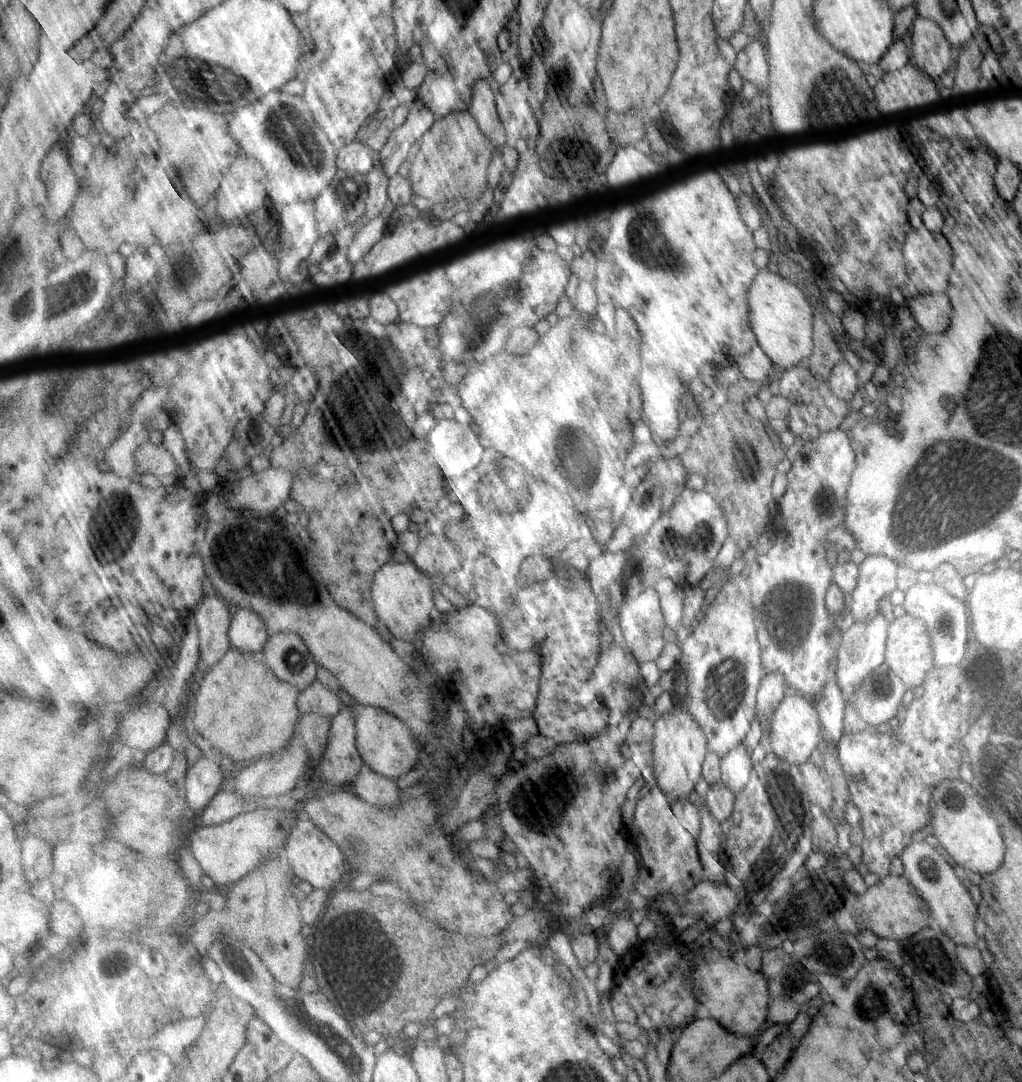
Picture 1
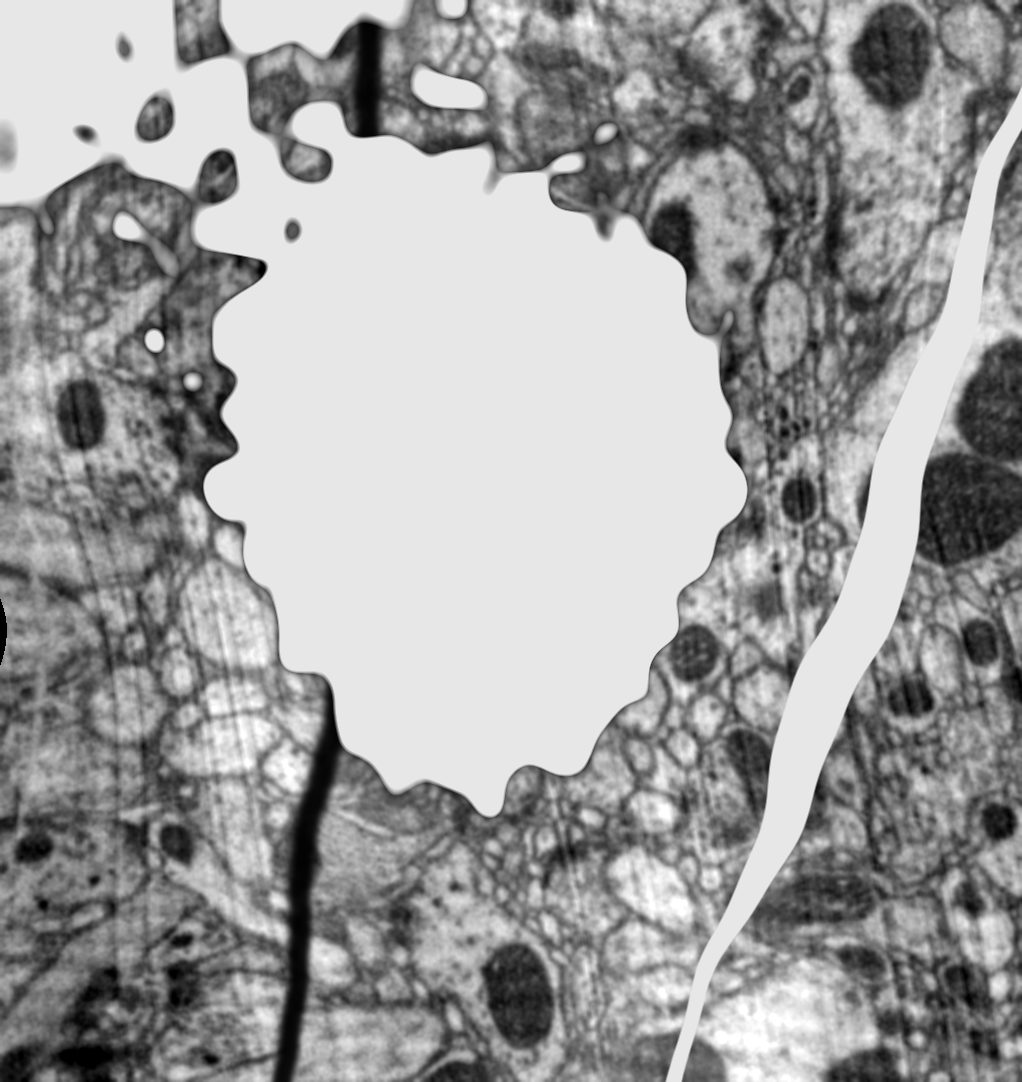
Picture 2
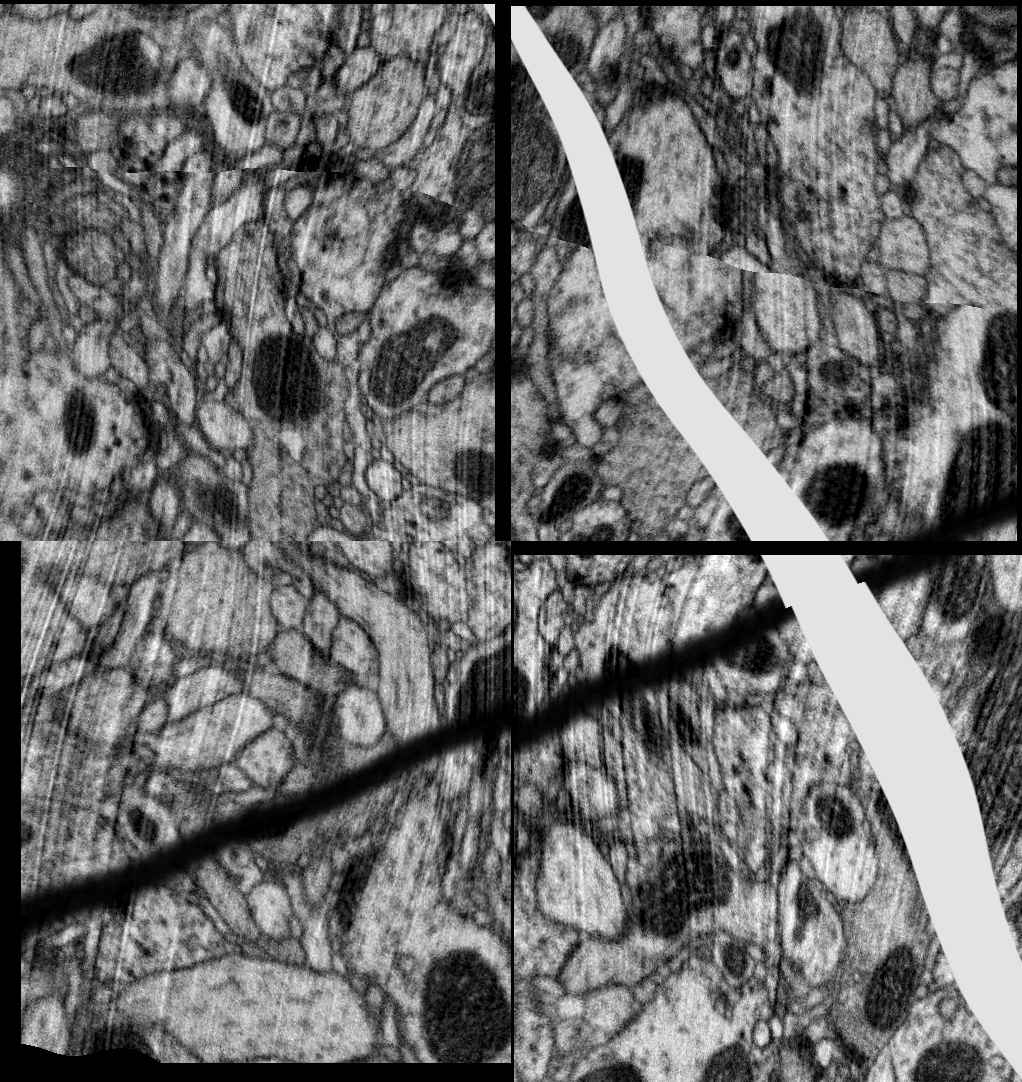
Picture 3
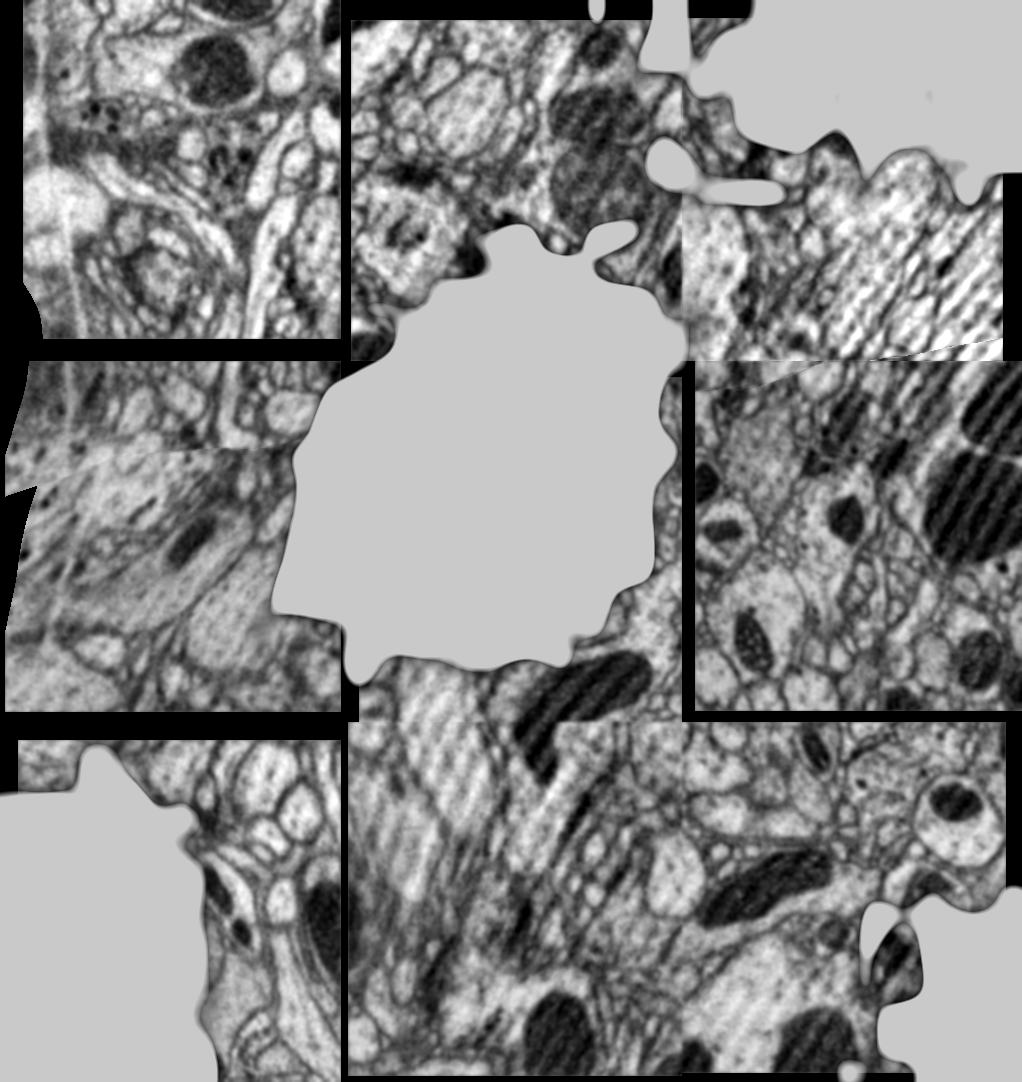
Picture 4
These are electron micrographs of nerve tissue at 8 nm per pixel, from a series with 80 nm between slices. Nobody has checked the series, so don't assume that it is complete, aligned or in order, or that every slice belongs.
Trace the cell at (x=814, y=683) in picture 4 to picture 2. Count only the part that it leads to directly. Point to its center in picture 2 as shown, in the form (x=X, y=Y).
(x=763, y=700)

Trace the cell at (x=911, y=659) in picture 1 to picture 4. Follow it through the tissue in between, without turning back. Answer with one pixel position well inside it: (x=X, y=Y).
(x=932, y=652)

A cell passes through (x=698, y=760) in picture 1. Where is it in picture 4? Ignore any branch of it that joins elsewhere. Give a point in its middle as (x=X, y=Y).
(x=715, y=681)

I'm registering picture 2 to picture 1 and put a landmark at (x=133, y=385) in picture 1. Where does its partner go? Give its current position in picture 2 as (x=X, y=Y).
(x=126, y=282)

